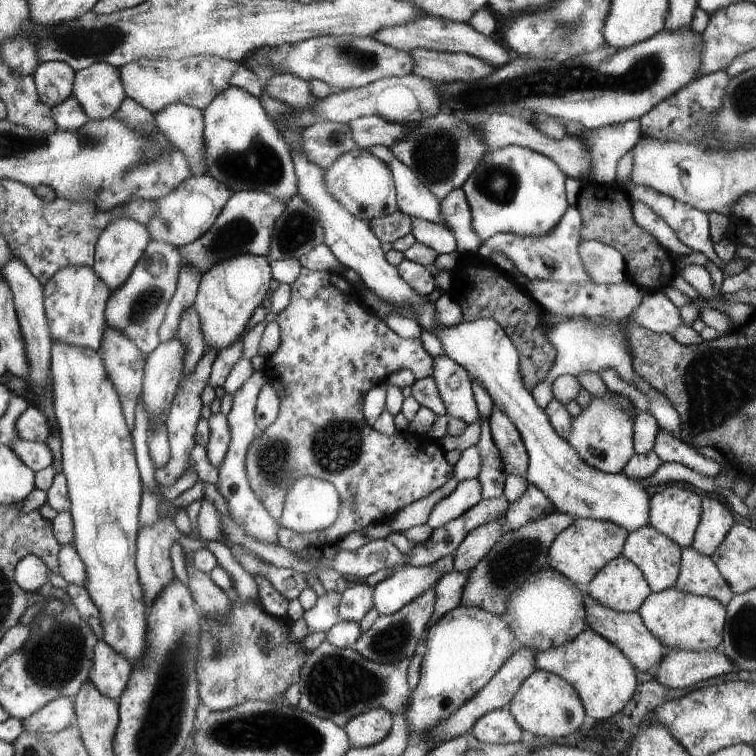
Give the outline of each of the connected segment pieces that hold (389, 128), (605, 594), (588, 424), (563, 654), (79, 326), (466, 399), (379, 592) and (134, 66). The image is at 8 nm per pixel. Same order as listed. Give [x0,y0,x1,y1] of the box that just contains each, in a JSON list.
[[345,116,405,150],[585,554,649,612],[565,386,639,474],[533,628,637,722],[43,268,111,350],[431,354,479,424],[373,566,441,616],[119,56,263,116]]

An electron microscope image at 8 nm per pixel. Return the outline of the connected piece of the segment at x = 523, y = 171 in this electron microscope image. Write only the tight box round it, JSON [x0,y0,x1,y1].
[461,146,569,240]

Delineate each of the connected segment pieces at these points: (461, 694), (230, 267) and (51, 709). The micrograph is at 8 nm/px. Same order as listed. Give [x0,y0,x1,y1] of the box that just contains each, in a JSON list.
[[407,604,511,744],[193,254,273,354],[23,698,75,734]]

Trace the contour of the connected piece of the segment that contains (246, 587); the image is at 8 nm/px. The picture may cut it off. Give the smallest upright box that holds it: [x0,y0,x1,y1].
[207,542,259,600]

